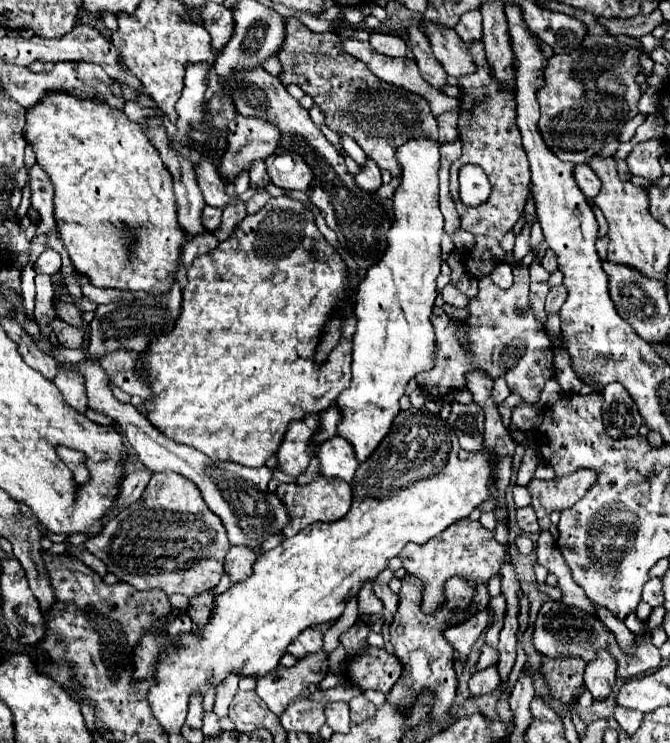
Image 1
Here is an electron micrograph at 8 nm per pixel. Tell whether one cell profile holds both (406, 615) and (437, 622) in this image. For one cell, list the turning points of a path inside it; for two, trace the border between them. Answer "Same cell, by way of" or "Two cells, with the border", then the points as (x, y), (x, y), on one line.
Same cell, by way of (421, 617)

